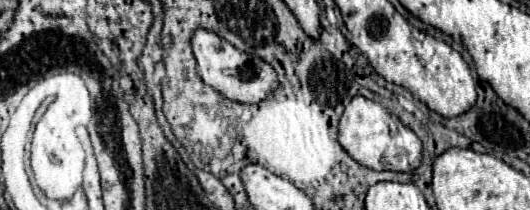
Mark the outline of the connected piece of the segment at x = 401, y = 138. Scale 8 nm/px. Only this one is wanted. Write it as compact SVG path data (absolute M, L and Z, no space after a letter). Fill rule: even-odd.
M355 96L345 106L345 112L339 120L339 144L355 162L371 170L411 172L421 166L421 140L417 134L403 126L399 118L387 112L379 102L367 100L363 96Z

